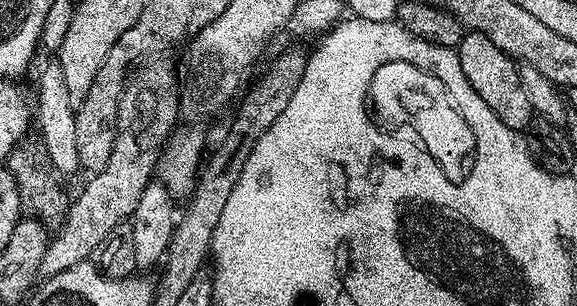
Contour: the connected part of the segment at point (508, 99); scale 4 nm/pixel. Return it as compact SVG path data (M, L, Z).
M466 31L460 44L455 49L459 58L459 66L463 66L465 81L479 94L482 105L488 108L497 119L498 124L504 124L509 130L525 130L532 125L535 113L531 102L526 97L526 91L520 85L520 74L515 67L513 57L508 56L487 34Z

